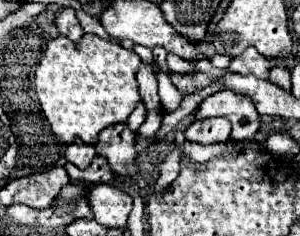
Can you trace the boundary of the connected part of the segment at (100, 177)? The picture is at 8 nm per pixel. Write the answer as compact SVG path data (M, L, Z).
M94 156L92 164L86 170L76 168L74 164L66 164L66 172L72 182L88 182L88 184L102 184L102 182L112 182L116 174L112 168L108 168L108 162L102 160L102 156Z

